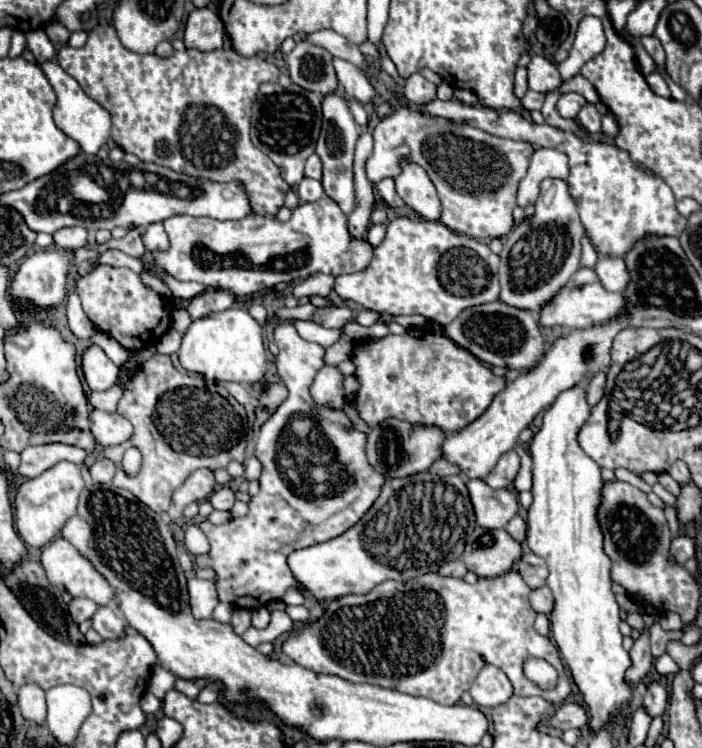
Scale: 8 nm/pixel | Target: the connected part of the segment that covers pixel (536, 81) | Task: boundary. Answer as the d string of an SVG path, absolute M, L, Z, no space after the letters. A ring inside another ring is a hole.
M533 55L527 71L529 71L529 89L533 89L533 91L549 93L561 85L557 65L547 61L545 57Z

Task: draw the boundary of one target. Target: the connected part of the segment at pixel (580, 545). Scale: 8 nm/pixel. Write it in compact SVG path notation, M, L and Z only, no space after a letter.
M579 383L567 391L563 391L553 405L543 415L543 425L533 435L529 443L529 455L533 461L533 503L529 507L527 517L527 547L543 557L549 567L547 585L553 591L555 597L555 609L551 613L551 631L553 639L559 647L559 653L563 661L569 665L571 675L579 691L583 693L583 699L589 707L589 727L593 731L599 731L613 713L619 713L619 723L625 719L627 705L631 701L631 687L625 683L625 671L631 667L629 653L623 649L621 641L623 635L619 631L619 605L615 601L615 595L611 591L611 559L603 551L603 533L599 529L597 521L597 509L599 501L603 499L603 477L601 467L583 453L583 449L577 443L577 433L591 415L591 407L585 399L587 385Z

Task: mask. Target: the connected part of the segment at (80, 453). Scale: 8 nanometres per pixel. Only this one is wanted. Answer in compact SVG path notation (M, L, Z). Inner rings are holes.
M51 443L51 445L37 445L37 447L27 447L21 453L21 465L19 473L27 479L33 479L47 471L49 467L57 465L59 461L71 461L75 465L81 465L87 457L85 449L73 447L73 445L63 445L63 443Z

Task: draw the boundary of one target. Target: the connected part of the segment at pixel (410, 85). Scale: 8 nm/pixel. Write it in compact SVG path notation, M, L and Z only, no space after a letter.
M415 73L415 75L407 77L405 87L403 87L403 95L405 95L415 107L419 107L419 105L435 99L435 93L437 93L437 85L431 83L431 81L427 81L421 73Z

